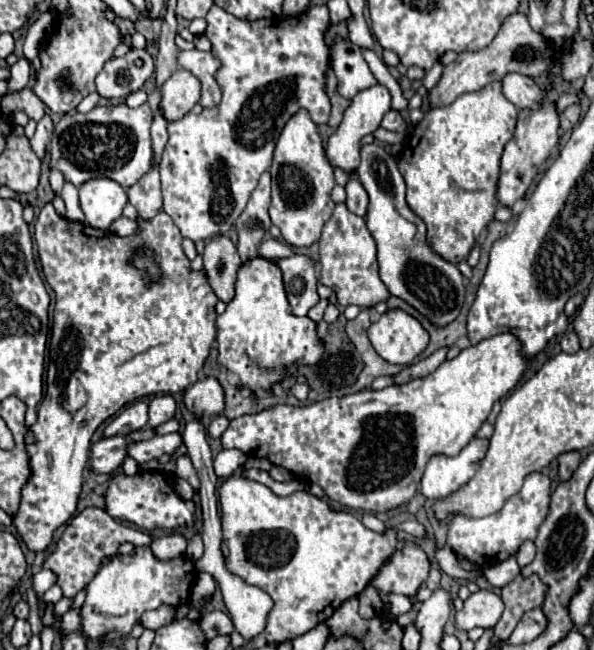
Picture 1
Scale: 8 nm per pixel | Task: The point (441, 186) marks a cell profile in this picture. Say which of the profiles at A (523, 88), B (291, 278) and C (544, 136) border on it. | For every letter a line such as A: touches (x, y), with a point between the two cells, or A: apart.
A: touches (506, 97)
B: apart
C: touches (501, 156)

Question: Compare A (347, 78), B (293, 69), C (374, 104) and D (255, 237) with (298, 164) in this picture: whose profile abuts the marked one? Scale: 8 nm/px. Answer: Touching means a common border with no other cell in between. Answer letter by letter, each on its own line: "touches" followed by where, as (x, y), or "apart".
A: apart
B: touches (283, 128)
C: touches (326, 155)
D: touches (270, 197)

